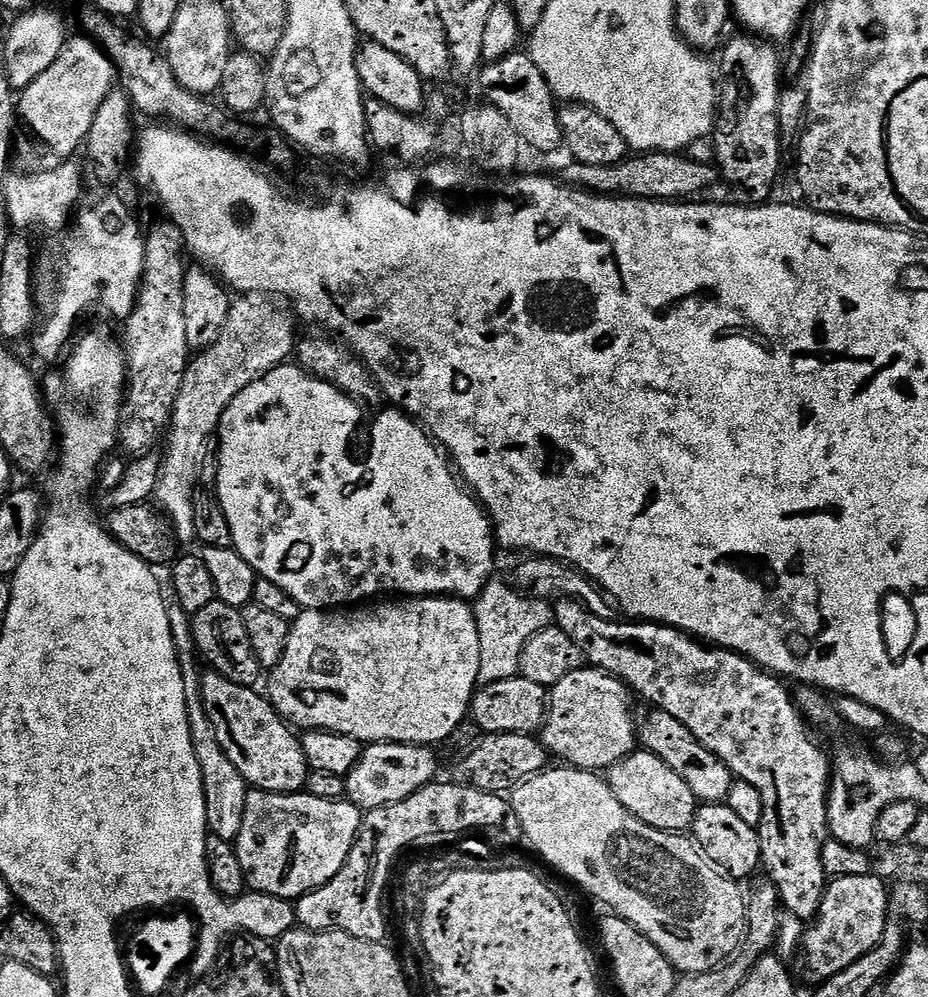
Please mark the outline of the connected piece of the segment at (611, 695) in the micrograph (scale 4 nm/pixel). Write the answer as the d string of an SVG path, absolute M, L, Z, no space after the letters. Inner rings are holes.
M581 666L551 685L550 703L542 725L542 739L549 753L561 756L565 765L599 773L617 764L638 748L638 720L632 717L632 696L628 684L620 677L595 666Z

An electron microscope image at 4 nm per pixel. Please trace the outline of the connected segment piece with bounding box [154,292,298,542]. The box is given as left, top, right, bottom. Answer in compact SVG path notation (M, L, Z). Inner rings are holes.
M262 292L237 295L218 338L188 361L172 411L171 426L166 436L169 439L168 450L162 454L160 481L154 497L155 503L166 513L177 541L192 540L198 533L196 487L200 484L200 471L208 456L208 439L217 435L226 406L230 406L230 402L234 402L250 382L285 363L291 357L288 355L297 351L297 317L289 309L288 313L283 303L275 302L280 303Z

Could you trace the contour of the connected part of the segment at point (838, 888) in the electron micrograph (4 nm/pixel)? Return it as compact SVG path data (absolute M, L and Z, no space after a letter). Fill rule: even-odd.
M861 870L853 876L835 877L824 891L820 912L805 927L809 928L804 932L804 964L817 976L817 981L829 980L834 974L846 970L846 966L858 962L858 958L862 958L862 954L866 954L870 950L874 950L874 946L878 946L878 942L886 930L890 919L889 885L875 874L867 876L866 872Z

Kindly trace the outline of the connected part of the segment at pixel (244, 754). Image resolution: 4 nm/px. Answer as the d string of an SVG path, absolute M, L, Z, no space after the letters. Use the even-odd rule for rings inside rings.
M209 670L204 676L204 681L200 684L200 694L204 698L206 708L212 712L212 722L216 726L220 735L224 736L228 732L228 740L232 745L227 745L227 752L236 763L236 768L243 774L253 789L266 792L298 792L307 785L310 771L310 761L301 737L295 736L288 727L289 721L281 713L276 711L276 707L268 699L267 695L255 692L255 687L248 684L239 684L230 678L221 676L215 670Z

